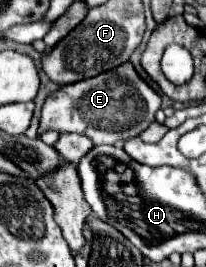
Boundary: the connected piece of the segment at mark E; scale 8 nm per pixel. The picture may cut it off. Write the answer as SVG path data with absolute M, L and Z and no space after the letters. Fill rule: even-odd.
M125 63L113 71L101 73L93 79L83 79L79 83L65 85L49 95L43 105L39 137L45 131L59 133L81 133L89 137L95 145L115 141L125 141L137 137L155 121L155 111L161 107L161 97L137 75L131 63Z

